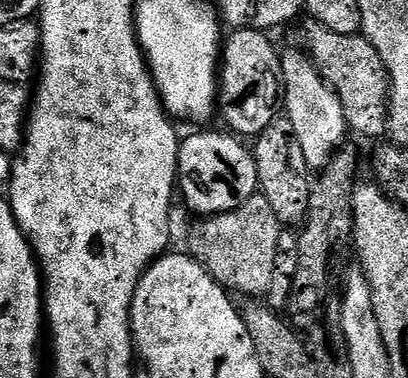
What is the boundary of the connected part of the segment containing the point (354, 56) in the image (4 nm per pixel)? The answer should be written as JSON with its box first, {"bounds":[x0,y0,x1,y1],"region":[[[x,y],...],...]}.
{"bounds":[308,22,391,138],"region":[[[316,22],[310,23],[308,55],[321,70],[327,70],[327,80],[339,90],[347,125],[355,133],[375,138],[385,132],[388,107],[385,105],[391,92],[389,72],[374,44],[364,35],[335,34]]]}

